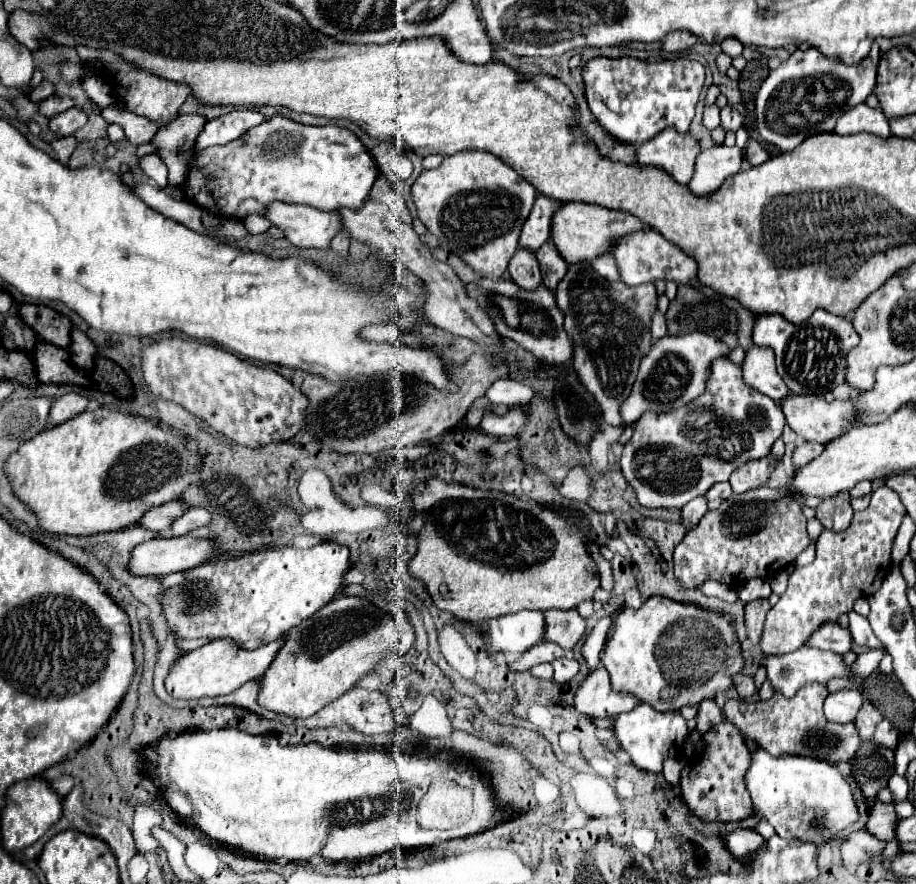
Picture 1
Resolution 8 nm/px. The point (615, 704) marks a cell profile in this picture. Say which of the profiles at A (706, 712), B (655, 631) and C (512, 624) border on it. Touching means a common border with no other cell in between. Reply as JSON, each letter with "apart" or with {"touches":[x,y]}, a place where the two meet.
{"A":"apart","B":{"touches":[614,688]},"C":"apart"}

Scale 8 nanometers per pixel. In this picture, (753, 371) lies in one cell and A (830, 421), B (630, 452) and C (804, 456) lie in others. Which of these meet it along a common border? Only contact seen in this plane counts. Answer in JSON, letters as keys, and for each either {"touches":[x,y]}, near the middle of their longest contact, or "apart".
{"A":{"touches":[784,397]},"B":{"touches":[755,389]},"C":"apart"}

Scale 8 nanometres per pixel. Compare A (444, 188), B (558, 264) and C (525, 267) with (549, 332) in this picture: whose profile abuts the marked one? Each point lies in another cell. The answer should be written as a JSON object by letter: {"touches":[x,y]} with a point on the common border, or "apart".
{"A":{"touches":[491,277]},"B":{"touches":[548,287]},"C":{"touches":[521,286]}}

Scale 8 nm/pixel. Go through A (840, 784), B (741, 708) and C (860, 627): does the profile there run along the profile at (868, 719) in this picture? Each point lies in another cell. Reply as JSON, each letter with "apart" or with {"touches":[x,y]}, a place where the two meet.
{"A":"apart","B":{"touches":[857,731]},"C":"apart"}

